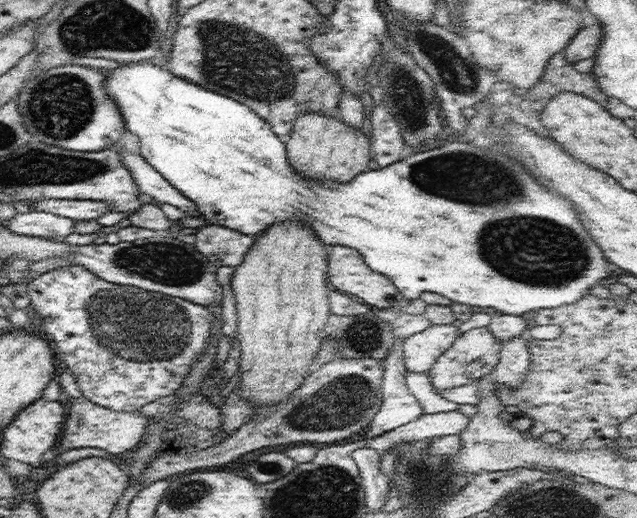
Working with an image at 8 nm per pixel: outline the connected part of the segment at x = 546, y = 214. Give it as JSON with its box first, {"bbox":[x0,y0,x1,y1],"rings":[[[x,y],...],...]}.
{"bbox":[105,61,616,315],"rings":[[[150,61],[119,64],[119,68],[105,71],[107,80],[105,88],[108,95],[115,101],[118,113],[124,117],[125,130],[141,139],[140,155],[154,166],[182,195],[193,201],[199,209],[201,217],[208,224],[218,224],[253,236],[262,235],[273,223],[286,221],[286,219],[301,221],[304,225],[316,231],[316,235],[322,239],[324,245],[346,245],[352,249],[358,249],[366,261],[366,265],[382,275],[386,275],[395,287],[402,292],[408,301],[418,299],[421,293],[436,292],[453,302],[476,305],[478,307],[492,307],[502,314],[522,315],[530,310],[539,310],[551,307],[560,307],[573,304],[582,296],[585,296],[594,285],[611,281],[616,275],[616,269],[604,257],[601,247],[592,239],[587,229],[578,219],[578,213],[573,205],[563,195],[550,193],[537,179],[527,171],[519,162],[519,159],[505,153],[504,148],[498,146],[476,147],[469,142],[457,142],[451,138],[444,144],[436,147],[428,146],[420,153],[402,157],[402,161],[392,165],[383,166],[378,171],[365,171],[354,177],[350,183],[342,183],[334,180],[306,179],[295,172],[288,163],[285,143],[282,143],[268,122],[262,120],[254,111],[243,103],[238,103],[230,97],[222,97],[218,93],[210,93],[202,89],[200,85],[194,85],[183,77],[178,77],[163,67]]]}

